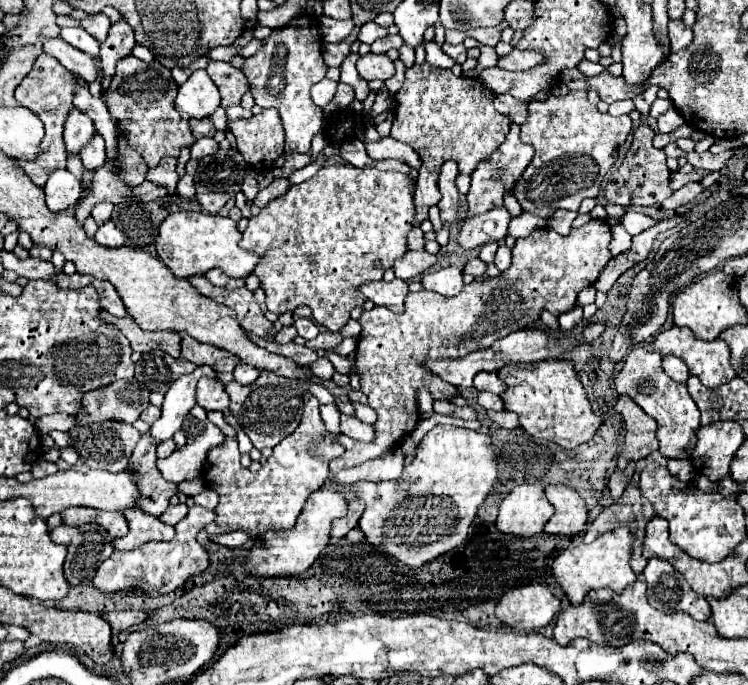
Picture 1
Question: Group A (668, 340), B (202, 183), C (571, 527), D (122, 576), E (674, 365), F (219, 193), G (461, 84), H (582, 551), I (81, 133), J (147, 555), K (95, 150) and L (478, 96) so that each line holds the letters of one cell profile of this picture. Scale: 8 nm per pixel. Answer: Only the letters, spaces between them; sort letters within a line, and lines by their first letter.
A
B F
C
D J
E
G L
H
I
K

